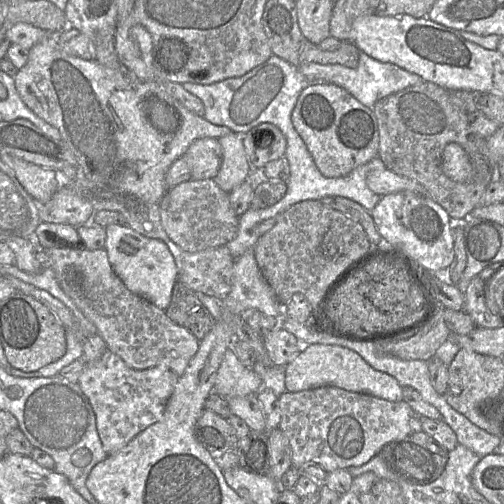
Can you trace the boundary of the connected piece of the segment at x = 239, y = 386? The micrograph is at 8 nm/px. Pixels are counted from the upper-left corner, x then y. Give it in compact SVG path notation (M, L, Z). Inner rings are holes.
M232 347L227 349L217 371L213 392L231 398L257 394L262 387L259 375L239 361Z

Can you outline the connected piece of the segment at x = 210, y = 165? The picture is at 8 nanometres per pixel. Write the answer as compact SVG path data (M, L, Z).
M216 138L195 140L182 156L188 163L192 180L214 179L222 162L222 148Z

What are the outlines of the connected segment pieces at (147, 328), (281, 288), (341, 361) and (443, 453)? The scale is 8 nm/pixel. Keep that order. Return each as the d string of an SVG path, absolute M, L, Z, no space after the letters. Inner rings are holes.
M49 248L44 252L52 262L57 281L81 312L95 325L97 333L107 345L108 350L118 355L127 366L135 370L145 370L155 366L165 366L177 376L181 376L190 360L198 351L200 341L185 327L174 323L165 310L156 307L148 300L129 291L111 267L105 250L72 248Z
M320 200L301 201L277 215L275 225L254 247L257 264L277 299L286 304L294 294L301 293L313 308L332 281L358 267L371 252L372 245L363 227L344 213L323 205Z
M334 344L304 345L302 351L285 366L285 386L288 392L334 386L390 402L403 400L402 386L393 376L374 369L355 351Z
M411 432L406 437L385 444L378 454L396 481L418 484L435 481L444 471L449 452L425 432Z

